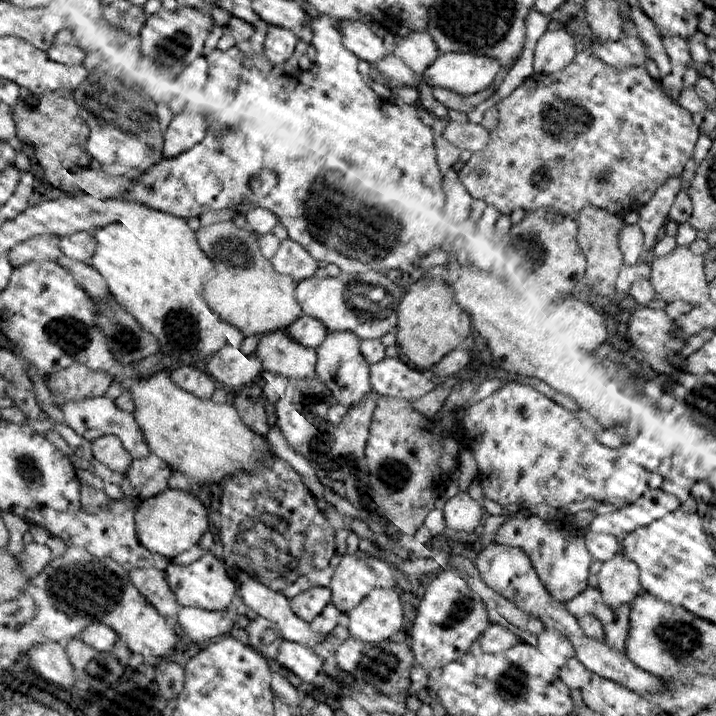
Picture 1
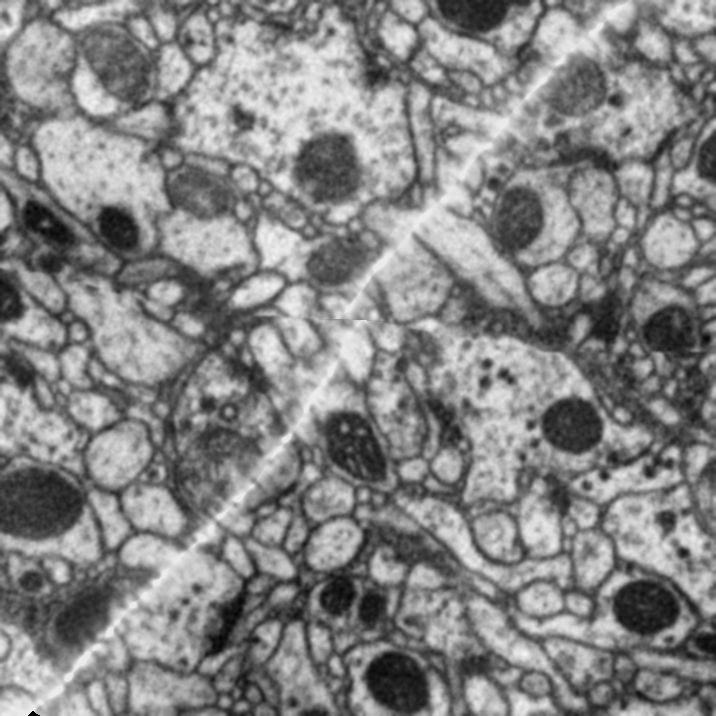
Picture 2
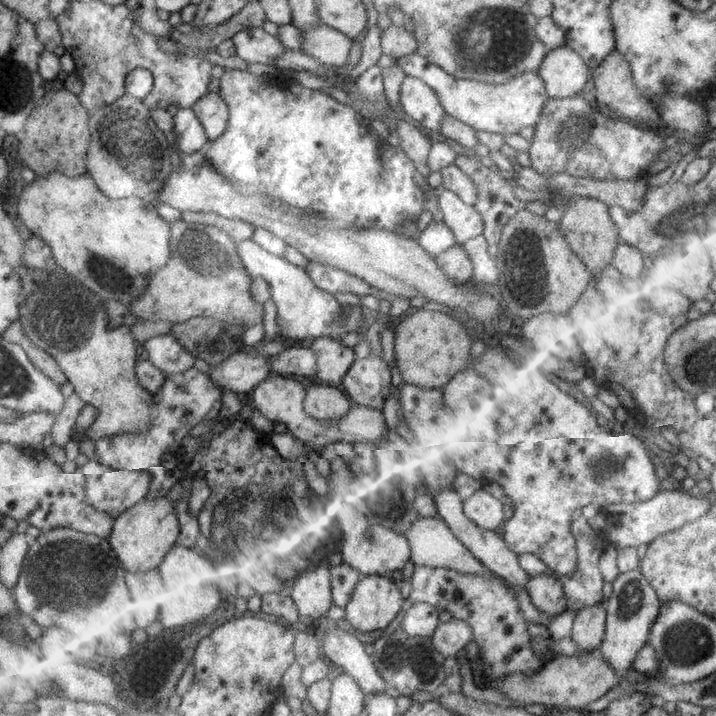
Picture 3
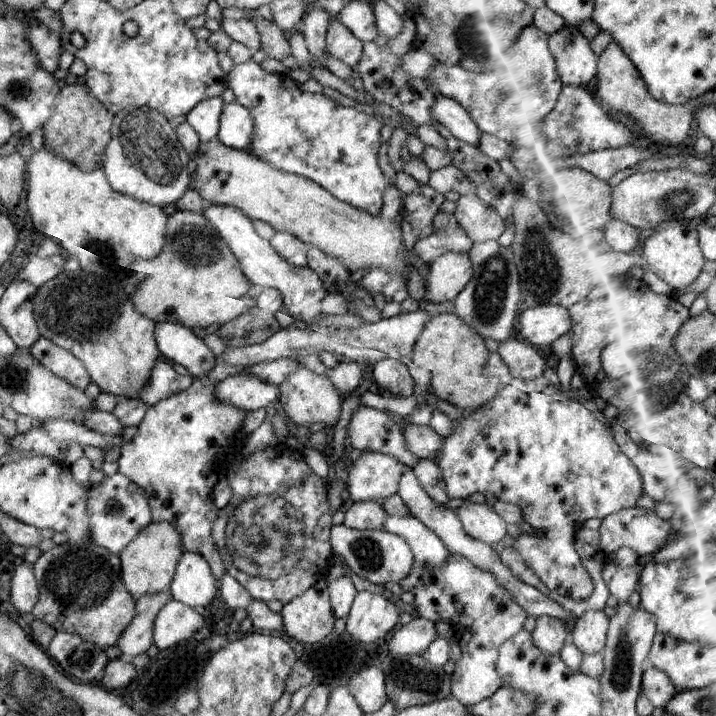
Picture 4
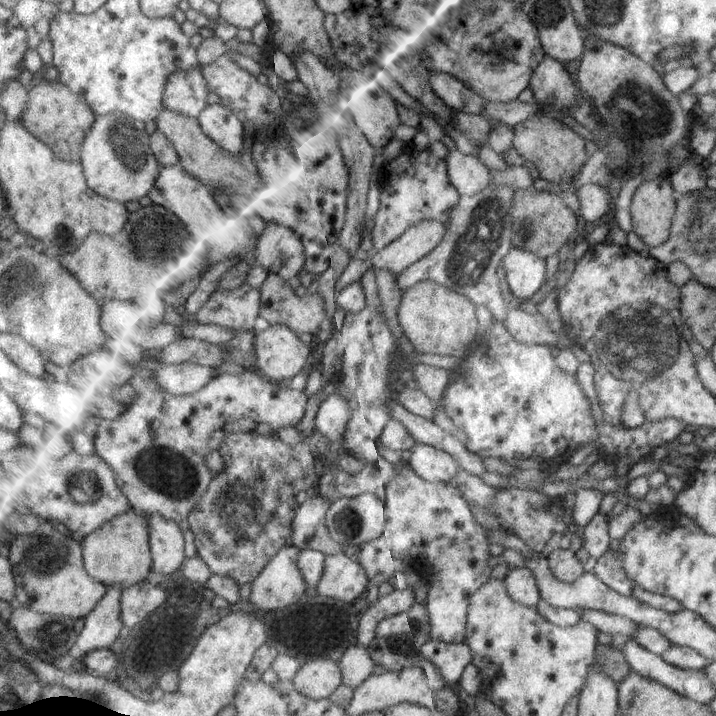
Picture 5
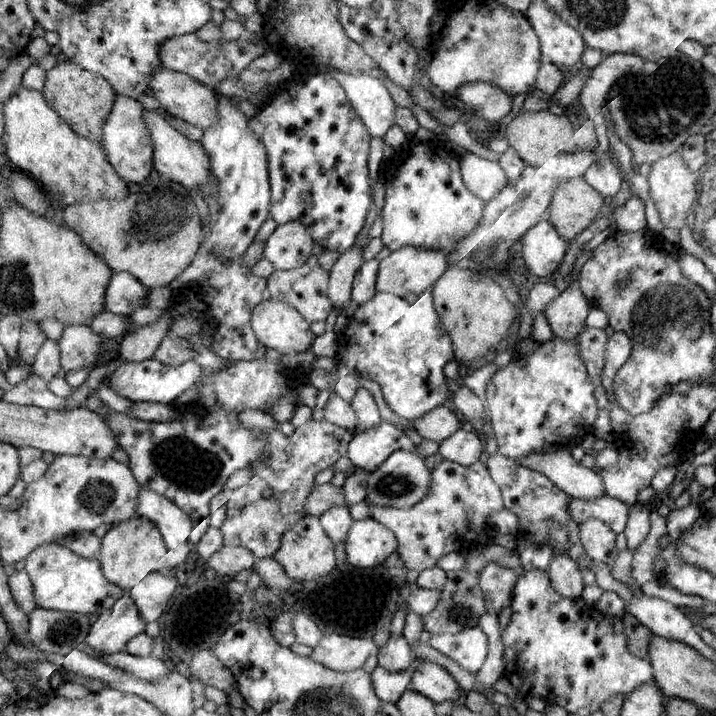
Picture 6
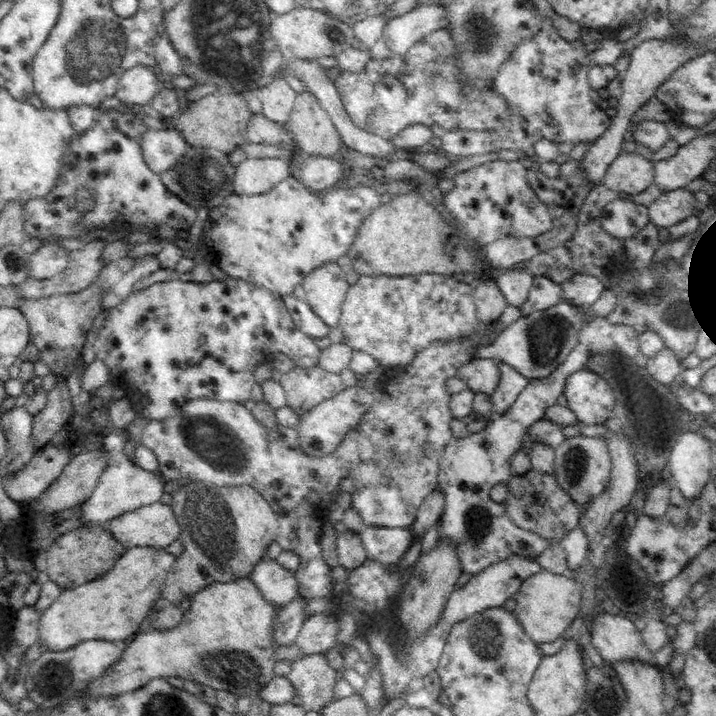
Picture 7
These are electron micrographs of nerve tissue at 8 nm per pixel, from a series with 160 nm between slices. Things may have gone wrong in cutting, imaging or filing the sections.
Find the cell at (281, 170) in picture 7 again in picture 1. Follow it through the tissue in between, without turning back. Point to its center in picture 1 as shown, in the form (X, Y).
(459, 203)

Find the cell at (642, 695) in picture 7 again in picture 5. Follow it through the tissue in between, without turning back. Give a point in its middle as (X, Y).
(103, 625)

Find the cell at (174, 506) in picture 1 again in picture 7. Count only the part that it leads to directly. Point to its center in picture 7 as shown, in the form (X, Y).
(547, 603)

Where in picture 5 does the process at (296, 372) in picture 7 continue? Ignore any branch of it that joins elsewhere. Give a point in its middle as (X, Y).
(280, 305)

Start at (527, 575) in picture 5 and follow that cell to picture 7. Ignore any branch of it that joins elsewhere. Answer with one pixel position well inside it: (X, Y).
(673, 207)

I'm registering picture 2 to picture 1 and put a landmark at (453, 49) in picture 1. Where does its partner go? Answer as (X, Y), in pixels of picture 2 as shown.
(452, 23)

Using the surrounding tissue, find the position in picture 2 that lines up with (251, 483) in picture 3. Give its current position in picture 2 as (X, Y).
(221, 424)

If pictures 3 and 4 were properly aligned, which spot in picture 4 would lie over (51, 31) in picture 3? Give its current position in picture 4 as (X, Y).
(60, 29)

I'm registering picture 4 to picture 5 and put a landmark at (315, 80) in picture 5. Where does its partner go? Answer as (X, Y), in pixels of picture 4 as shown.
(352, 109)

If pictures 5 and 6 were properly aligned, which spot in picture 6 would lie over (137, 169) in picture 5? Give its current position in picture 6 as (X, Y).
(149, 148)

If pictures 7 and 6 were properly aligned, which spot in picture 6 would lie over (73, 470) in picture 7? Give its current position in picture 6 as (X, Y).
(172, 70)

